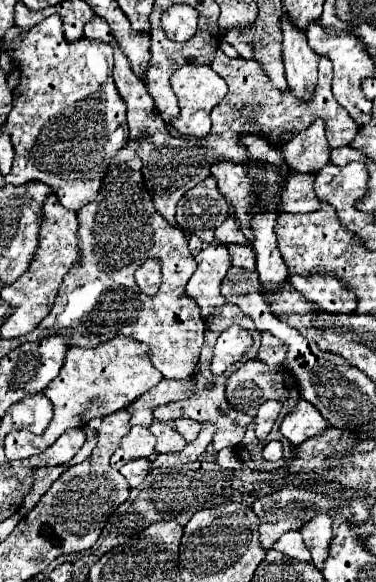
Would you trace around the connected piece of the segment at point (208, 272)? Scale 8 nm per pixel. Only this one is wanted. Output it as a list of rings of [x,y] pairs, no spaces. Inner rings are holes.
[[[220,242],[208,244],[198,256],[196,256],[198,268],[188,280],[186,292],[188,296],[196,298],[202,318],[208,318],[216,314],[216,308],[220,308],[226,300],[220,294],[220,280],[226,276],[226,270],[232,266],[230,264],[230,254],[228,248]]]

